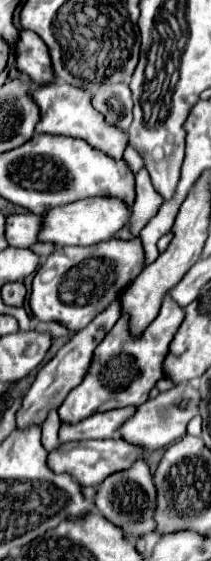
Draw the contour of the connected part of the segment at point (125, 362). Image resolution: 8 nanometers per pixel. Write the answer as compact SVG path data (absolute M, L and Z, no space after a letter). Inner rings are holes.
M167 295L159 315L151 325L143 331L141 337L131 337L127 331L127 317L119 319L111 333L103 339L103 343L95 349L91 367L83 379L83 385L73 389L67 395L67 401L59 407L59 417L61 421L67 423L79 423L91 417L93 413L103 413L111 411L117 407L129 407L129 405L141 405L147 401L149 391L155 387L155 383L163 377L161 373L161 363L169 351L169 343L181 325L185 317L185 311L175 305L175 301ZM113 385L113 387L111 387Z

